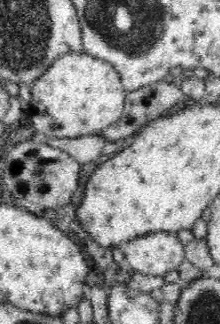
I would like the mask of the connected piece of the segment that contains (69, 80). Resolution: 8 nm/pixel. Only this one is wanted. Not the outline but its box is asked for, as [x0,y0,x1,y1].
[28,53,125,138]

